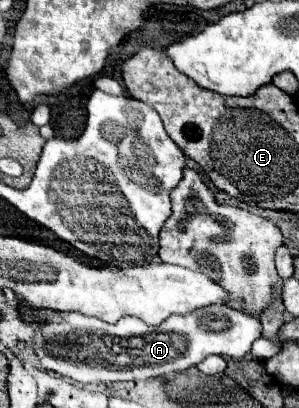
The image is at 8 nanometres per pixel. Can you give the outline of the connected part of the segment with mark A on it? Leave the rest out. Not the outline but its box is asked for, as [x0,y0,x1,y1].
[34,306,262,384]

